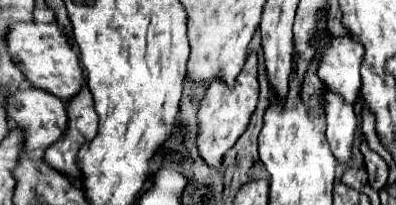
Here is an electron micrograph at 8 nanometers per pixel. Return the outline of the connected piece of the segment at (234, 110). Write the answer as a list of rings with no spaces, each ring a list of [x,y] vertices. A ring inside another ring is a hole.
[[[249,52],[247,62],[237,76],[235,84],[227,84],[221,78],[213,78],[207,86],[205,98],[201,100],[199,108],[199,138],[197,148],[203,160],[211,166],[219,166],[223,154],[239,140],[239,136],[245,132],[249,118],[257,106],[259,98],[259,82],[257,82],[257,54]]]

